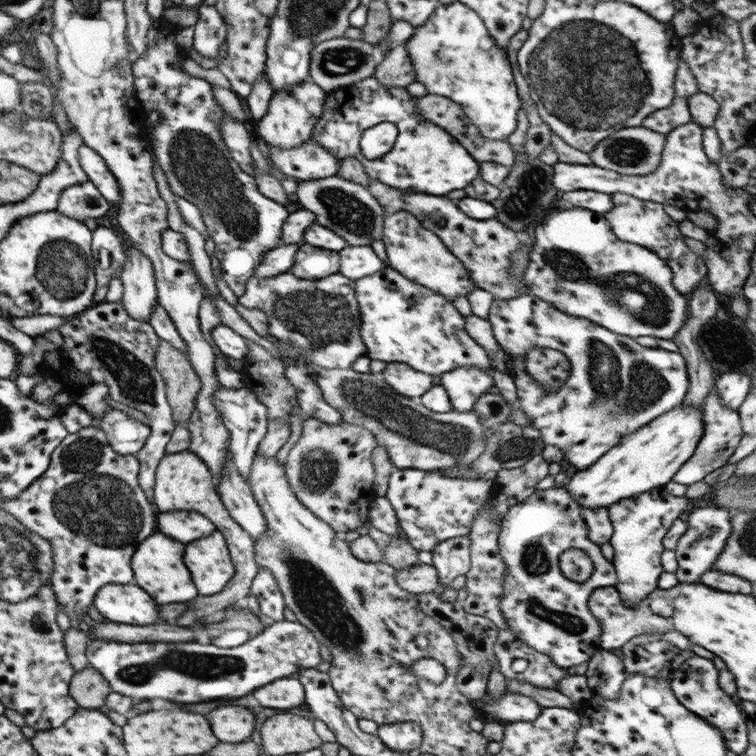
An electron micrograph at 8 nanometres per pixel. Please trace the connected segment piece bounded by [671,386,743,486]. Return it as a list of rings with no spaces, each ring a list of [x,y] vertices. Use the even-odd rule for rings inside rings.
[[[713,386],[710,394],[706,396],[702,409],[704,434],[697,444],[695,453],[680,467],[680,470],[677,470],[677,473],[672,477],[672,482],[688,486],[702,481],[706,474],[727,464],[728,459],[733,456],[742,440],[743,428],[739,419],[739,411],[722,406],[716,386]]]

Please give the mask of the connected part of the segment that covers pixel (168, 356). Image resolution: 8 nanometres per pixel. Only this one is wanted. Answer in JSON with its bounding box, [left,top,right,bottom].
[155,341,202,425]

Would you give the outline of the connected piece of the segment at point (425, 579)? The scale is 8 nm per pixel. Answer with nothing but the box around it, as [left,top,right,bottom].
[395,562,444,595]

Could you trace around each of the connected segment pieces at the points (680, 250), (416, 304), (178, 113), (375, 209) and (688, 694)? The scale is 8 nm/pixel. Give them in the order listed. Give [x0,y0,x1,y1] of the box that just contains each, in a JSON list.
[[606,192,707,295],[354,266,491,376],[131,29,291,298],[294,175,386,246],[670,656,748,754]]

